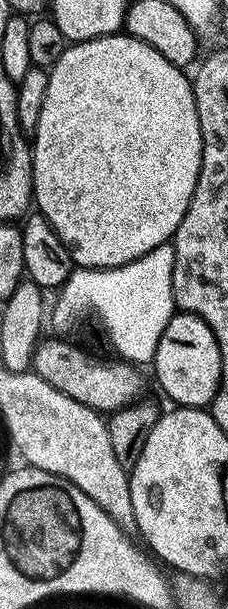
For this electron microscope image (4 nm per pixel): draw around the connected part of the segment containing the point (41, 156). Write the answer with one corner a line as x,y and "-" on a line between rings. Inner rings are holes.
120,33
68,45
65,53
61,53
57,65
50,68
47,80
49,89
45,89
45,105
41,105
41,117
35,126
31,143
31,190
38,214
44,215
49,225
53,225
57,237
61,237
69,249
72,264
76,268
120,267
137,257
145,257
145,253
157,249
174,236
177,225
181,225
181,217
185,217
185,209
189,209
189,201
195,192
201,169
201,127
197,117
195,88
188,72
165,61
165,57
161,57
157,49
145,45
145,41

